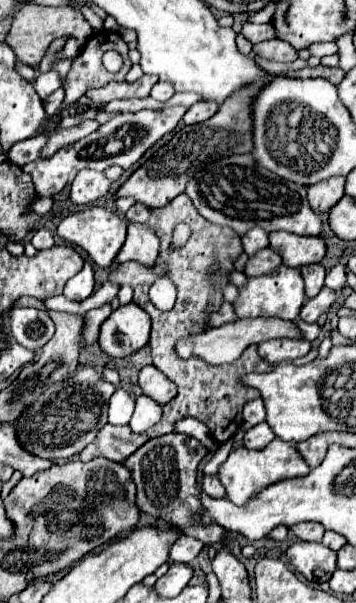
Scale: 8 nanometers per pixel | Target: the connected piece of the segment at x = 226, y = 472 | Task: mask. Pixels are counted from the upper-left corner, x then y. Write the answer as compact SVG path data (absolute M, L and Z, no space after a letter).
M279 438L271 440L271 444L267 444L263 450L247 450L247 448L237 448L229 454L227 462L219 468L219 480L221 484L227 488L227 498L235 504L243 504L247 502L255 490L269 486L273 482L279 482L283 478L297 478L297 476L305 476L311 468L307 466L307 462L303 460L303 456L297 452L295 444L283 442Z

